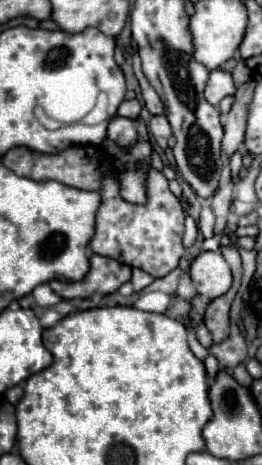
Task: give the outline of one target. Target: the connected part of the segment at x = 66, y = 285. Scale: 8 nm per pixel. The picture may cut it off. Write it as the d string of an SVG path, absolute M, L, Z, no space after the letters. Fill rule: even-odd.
M91 254L89 262L91 262L91 268L87 276L79 282L51 280L49 284L53 292L63 300L91 298L93 294L113 294L115 290L119 290L121 284L125 284L131 278L131 268L127 264L121 264L107 256Z

